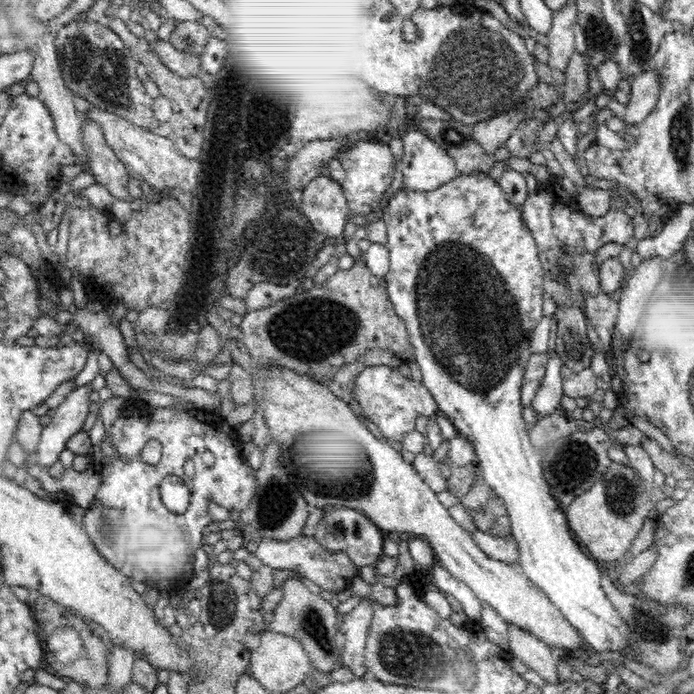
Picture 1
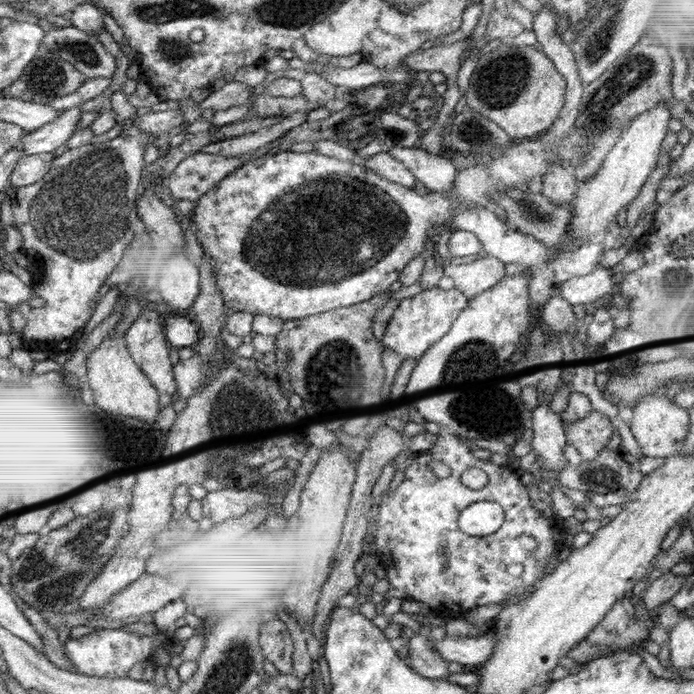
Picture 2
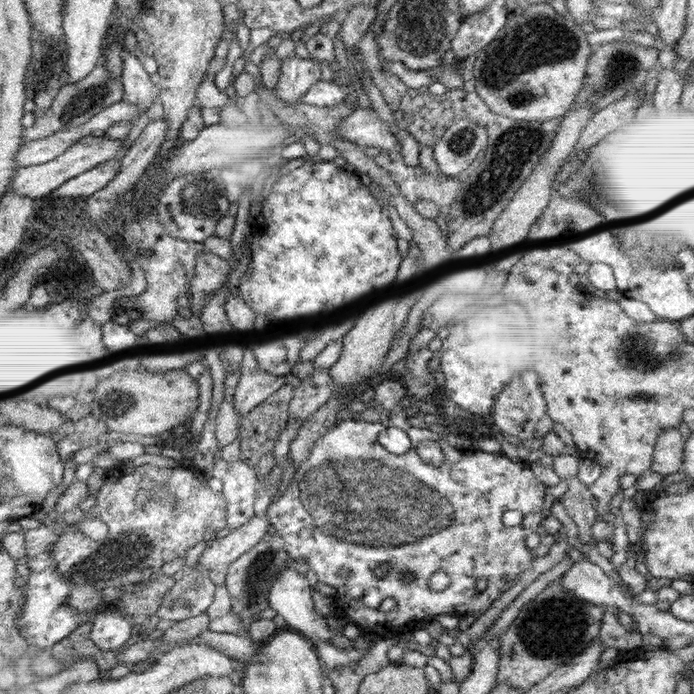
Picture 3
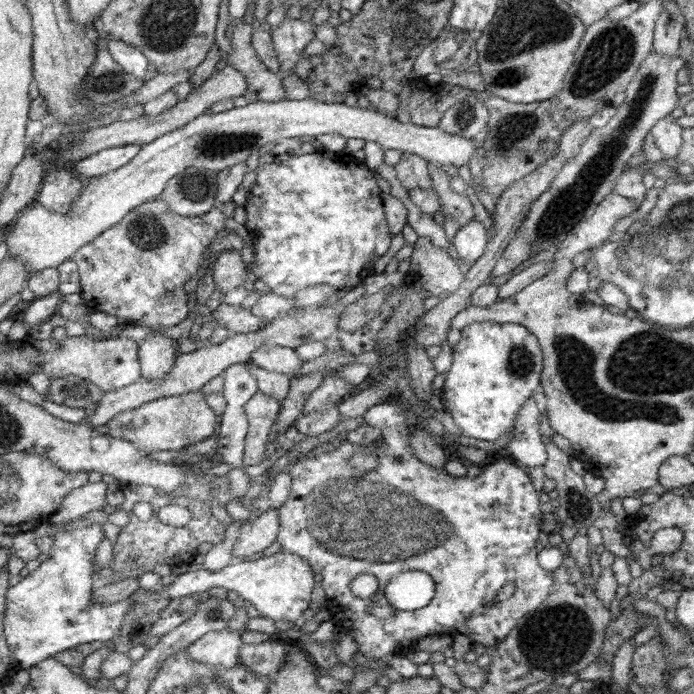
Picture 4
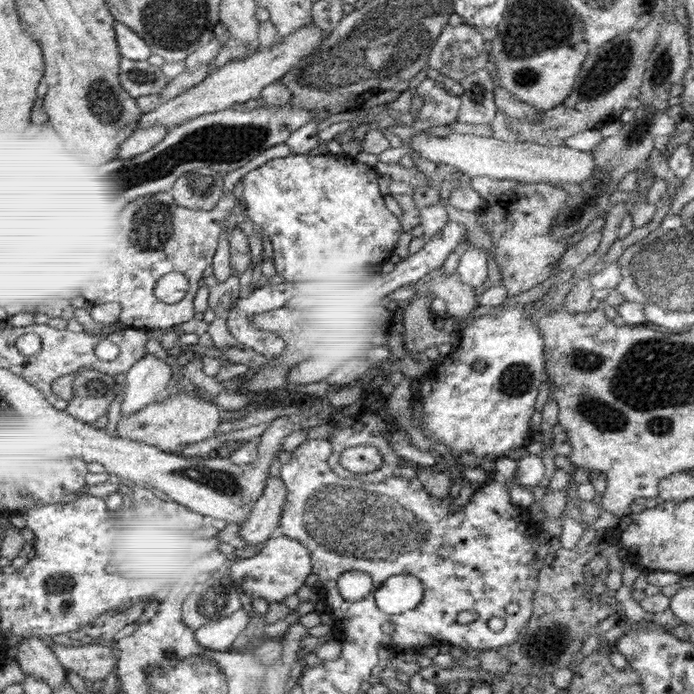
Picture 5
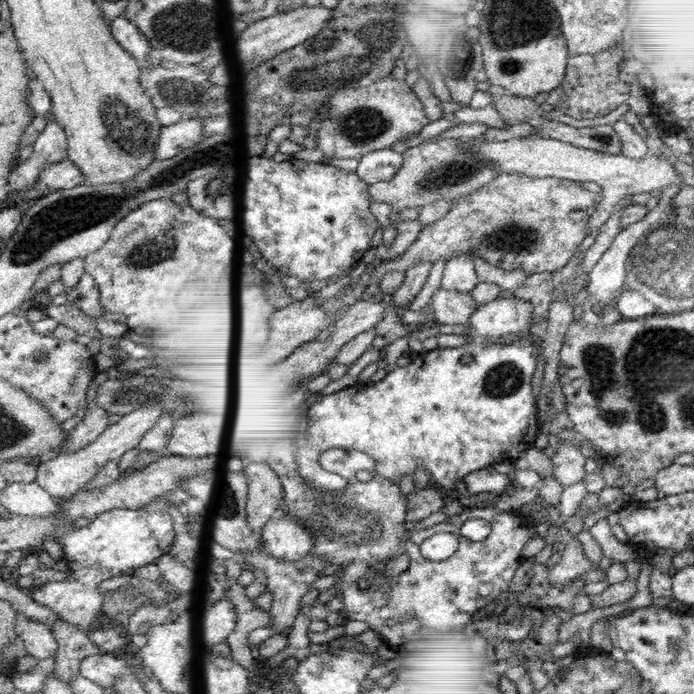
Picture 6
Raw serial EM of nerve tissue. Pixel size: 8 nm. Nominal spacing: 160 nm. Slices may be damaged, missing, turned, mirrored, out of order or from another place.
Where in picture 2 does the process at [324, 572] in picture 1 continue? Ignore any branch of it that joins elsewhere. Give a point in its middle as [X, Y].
[550, 436]

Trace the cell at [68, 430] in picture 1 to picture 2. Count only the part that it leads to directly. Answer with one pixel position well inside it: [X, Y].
[464, 651]

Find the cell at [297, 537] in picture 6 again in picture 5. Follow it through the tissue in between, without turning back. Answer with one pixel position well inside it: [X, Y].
[280, 569]

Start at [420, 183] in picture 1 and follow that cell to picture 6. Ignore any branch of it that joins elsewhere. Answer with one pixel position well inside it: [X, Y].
[62, 475]

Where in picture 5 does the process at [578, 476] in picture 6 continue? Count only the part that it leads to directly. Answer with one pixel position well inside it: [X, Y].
[638, 403]

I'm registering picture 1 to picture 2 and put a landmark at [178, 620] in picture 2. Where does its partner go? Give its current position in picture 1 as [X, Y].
[58, 194]

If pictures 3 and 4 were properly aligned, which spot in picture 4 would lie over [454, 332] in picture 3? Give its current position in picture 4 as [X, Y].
[461, 354]

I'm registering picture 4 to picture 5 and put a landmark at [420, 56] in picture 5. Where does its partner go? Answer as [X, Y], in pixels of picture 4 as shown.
[411, 54]

